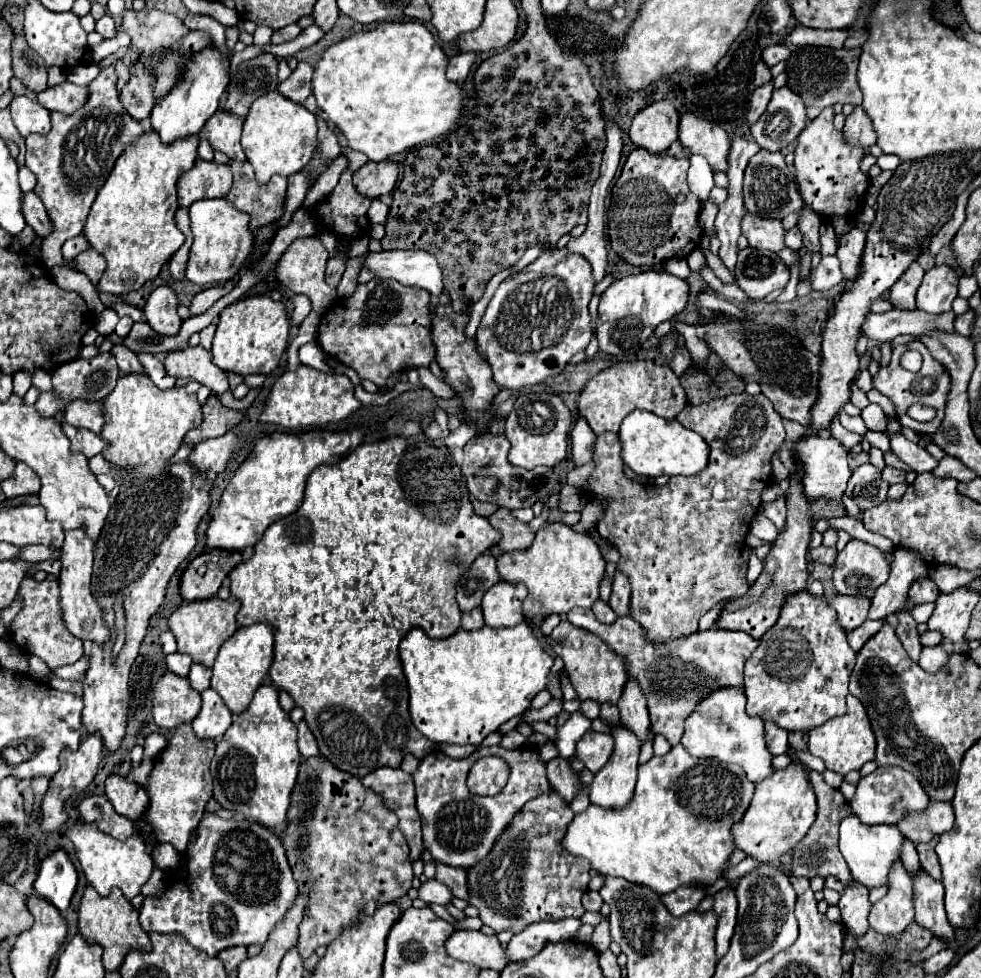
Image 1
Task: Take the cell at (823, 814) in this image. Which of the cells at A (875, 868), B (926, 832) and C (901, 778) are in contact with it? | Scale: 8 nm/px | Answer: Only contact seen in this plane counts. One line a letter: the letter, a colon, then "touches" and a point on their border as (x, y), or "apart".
A: touches (839, 849)
B: apart
C: touches (851, 808)

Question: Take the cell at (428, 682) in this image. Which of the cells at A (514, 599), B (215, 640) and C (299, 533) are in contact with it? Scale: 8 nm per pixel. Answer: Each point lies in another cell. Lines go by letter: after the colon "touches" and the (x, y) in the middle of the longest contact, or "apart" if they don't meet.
A: touches (504, 627)
B: apart
C: touches (406, 678)

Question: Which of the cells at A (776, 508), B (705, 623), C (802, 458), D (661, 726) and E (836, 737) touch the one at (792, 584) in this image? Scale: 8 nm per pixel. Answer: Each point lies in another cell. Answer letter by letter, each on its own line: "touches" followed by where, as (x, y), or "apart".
A: touches (785, 517)
B: touches (720, 612)
C: touches (801, 485)
D: touches (737, 630)
E: apart

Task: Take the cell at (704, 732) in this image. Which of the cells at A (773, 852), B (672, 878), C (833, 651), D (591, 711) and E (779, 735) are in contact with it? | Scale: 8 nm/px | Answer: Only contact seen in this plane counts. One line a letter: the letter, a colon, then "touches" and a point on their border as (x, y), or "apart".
A: touches (764, 778)
B: touches (720, 761)
C: touches (746, 710)
D: apart
E: touches (764, 740)

